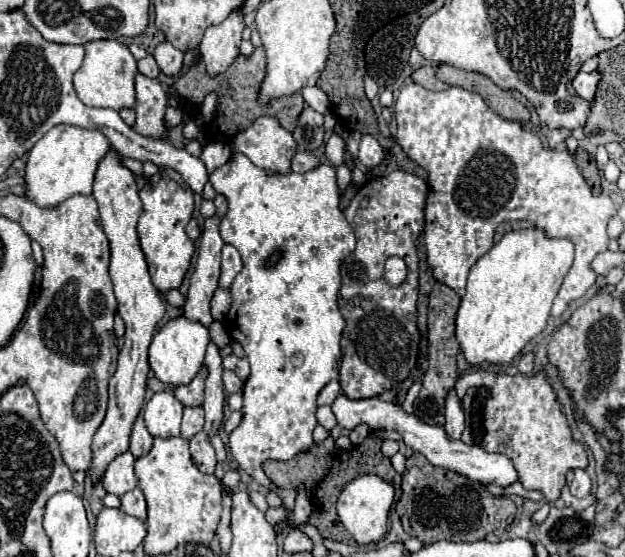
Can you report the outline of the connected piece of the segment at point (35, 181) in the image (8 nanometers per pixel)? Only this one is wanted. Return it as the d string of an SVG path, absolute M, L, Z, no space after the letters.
M54 126L48 134L44 134L34 148L28 152L26 164L26 196L34 200L38 206L50 208L74 194L88 196L92 192L94 174L98 162L108 154L110 142L100 134L100 130L84 130L78 126Z

